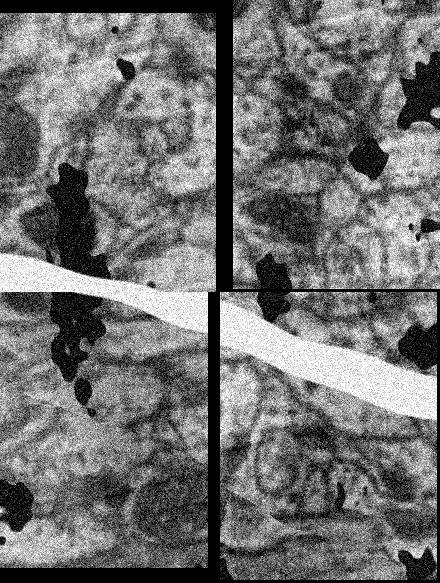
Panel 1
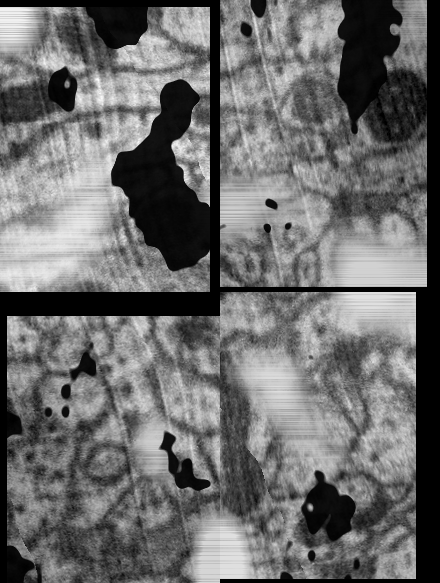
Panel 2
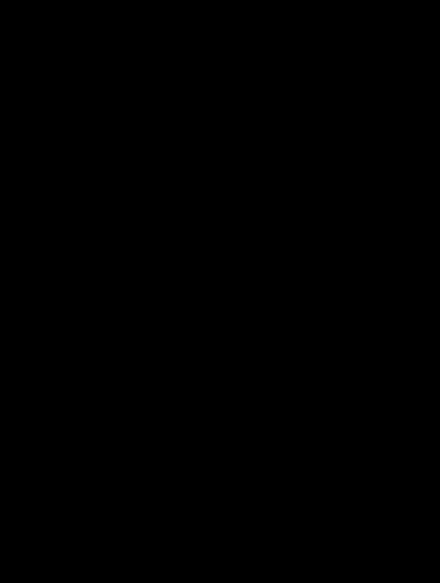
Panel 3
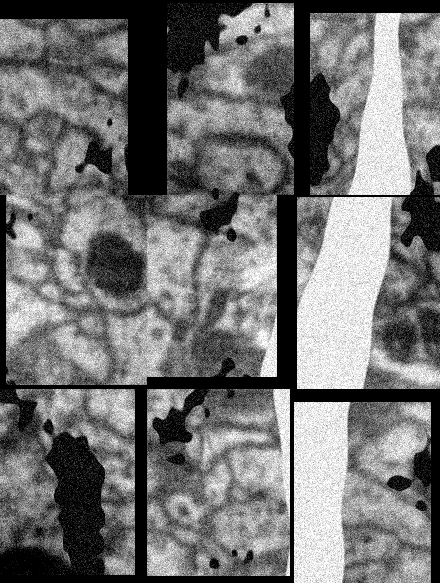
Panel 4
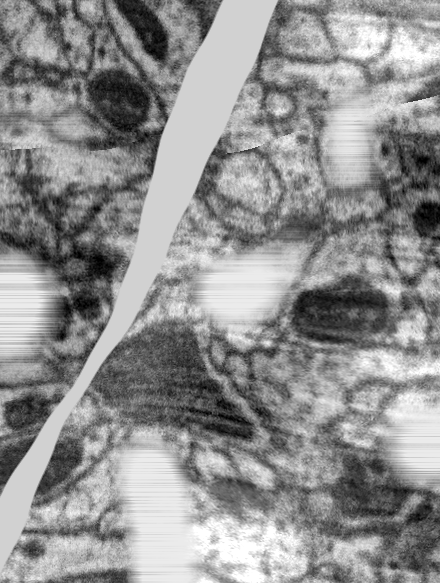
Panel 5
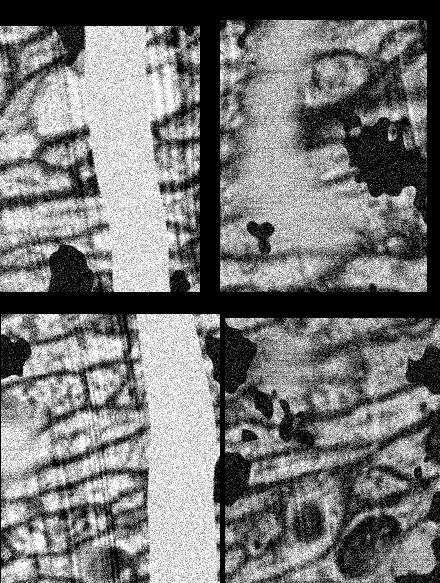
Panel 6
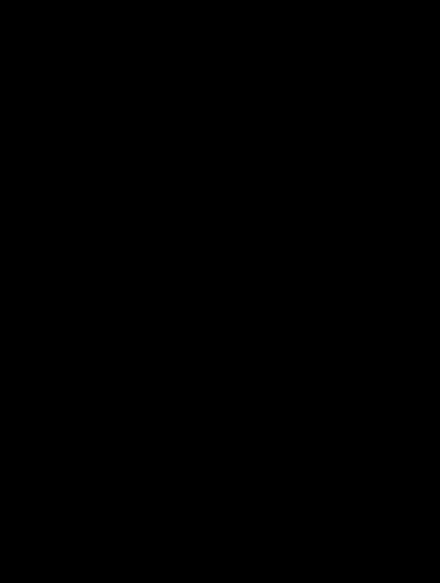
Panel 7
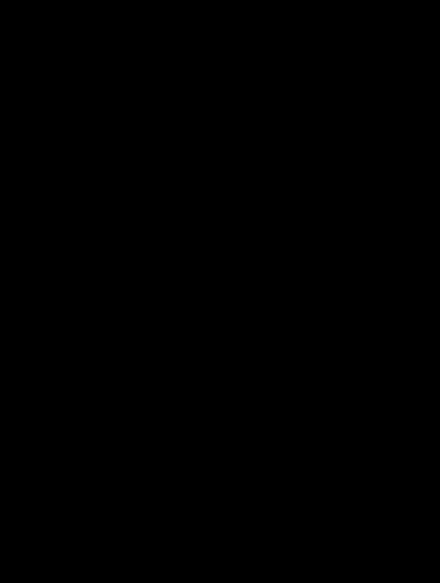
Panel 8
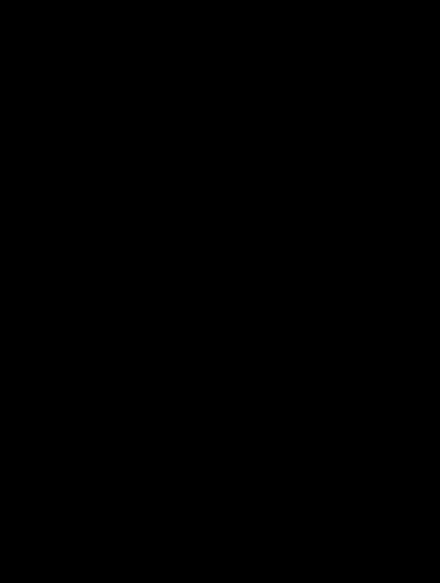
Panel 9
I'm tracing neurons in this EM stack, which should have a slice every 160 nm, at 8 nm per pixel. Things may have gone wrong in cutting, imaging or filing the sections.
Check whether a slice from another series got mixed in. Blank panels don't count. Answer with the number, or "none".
6

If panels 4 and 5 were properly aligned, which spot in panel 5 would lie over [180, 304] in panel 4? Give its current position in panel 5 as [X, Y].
[224, 339]

